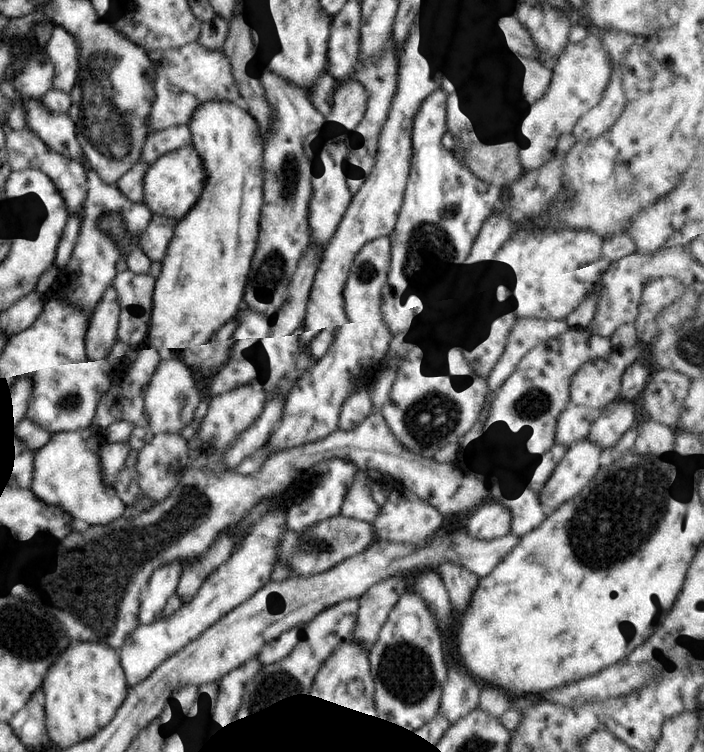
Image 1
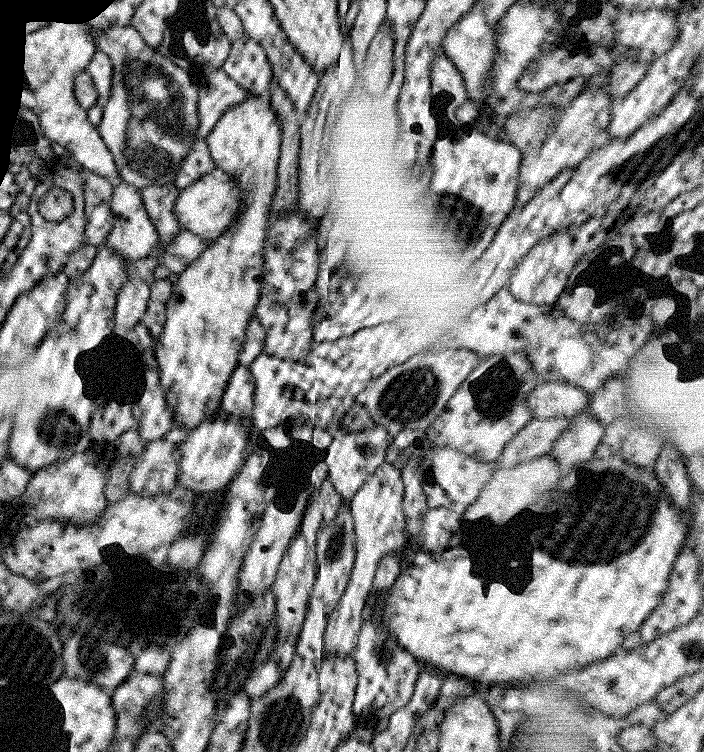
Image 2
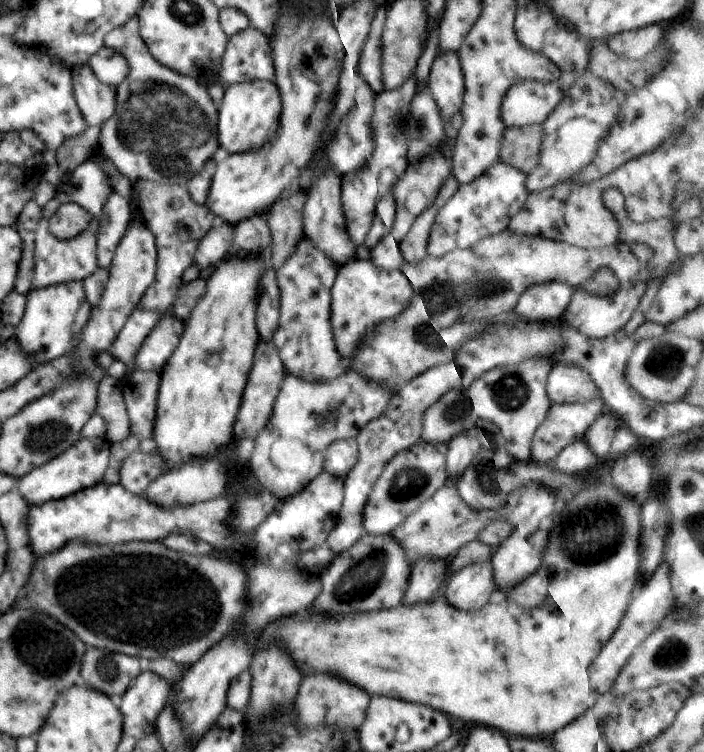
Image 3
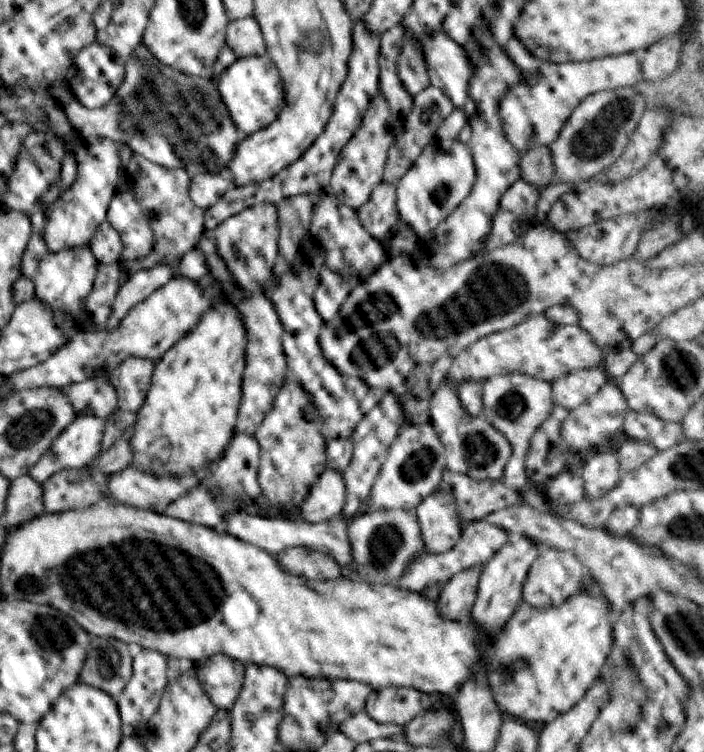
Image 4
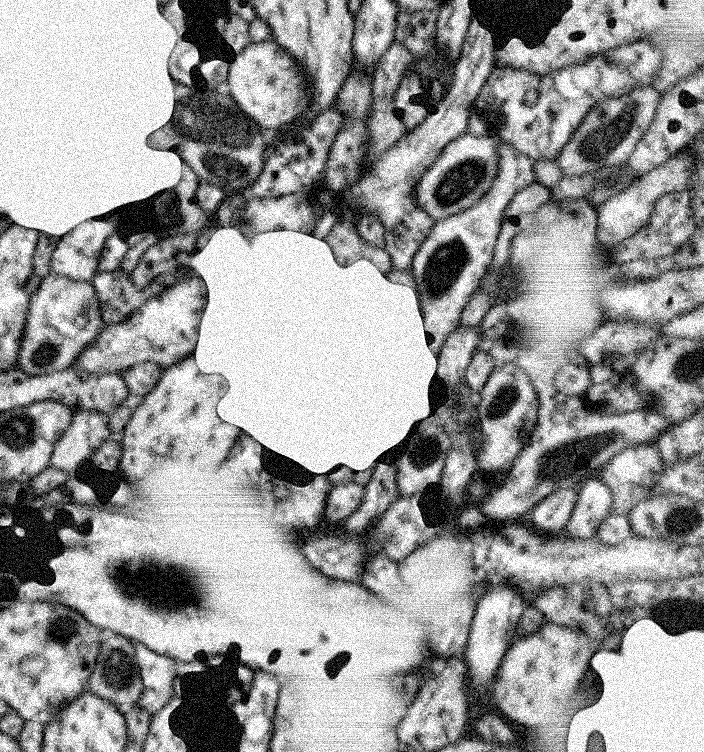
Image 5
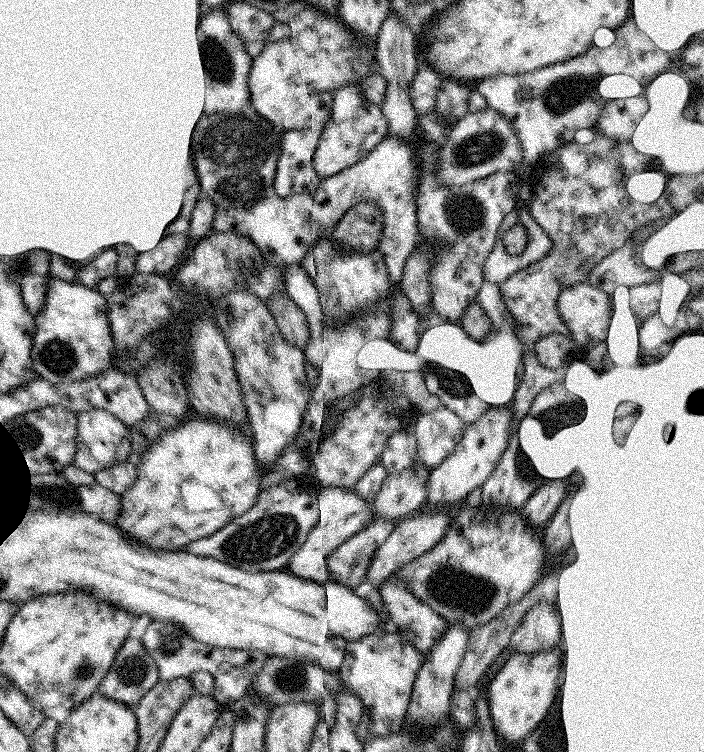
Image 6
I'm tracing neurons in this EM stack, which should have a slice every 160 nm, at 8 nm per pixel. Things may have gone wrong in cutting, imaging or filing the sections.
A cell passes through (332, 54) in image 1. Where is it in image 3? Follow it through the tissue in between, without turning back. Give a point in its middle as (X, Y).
(370, 64)

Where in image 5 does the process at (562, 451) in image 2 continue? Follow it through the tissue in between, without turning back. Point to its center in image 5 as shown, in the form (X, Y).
(552, 516)

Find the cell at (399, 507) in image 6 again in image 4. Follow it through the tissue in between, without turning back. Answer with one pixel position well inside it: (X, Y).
(326, 500)

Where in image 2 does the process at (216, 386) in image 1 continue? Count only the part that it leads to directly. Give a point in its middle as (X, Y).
(238, 399)

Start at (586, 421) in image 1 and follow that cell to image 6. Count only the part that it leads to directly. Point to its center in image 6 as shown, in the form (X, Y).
(556, 350)

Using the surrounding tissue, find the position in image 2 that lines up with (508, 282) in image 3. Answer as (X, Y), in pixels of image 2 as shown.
(514, 276)

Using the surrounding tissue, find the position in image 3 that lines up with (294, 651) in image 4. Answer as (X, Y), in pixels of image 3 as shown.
(299, 667)

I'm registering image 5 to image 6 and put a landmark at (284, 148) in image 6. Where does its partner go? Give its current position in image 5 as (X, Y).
(285, 140)

